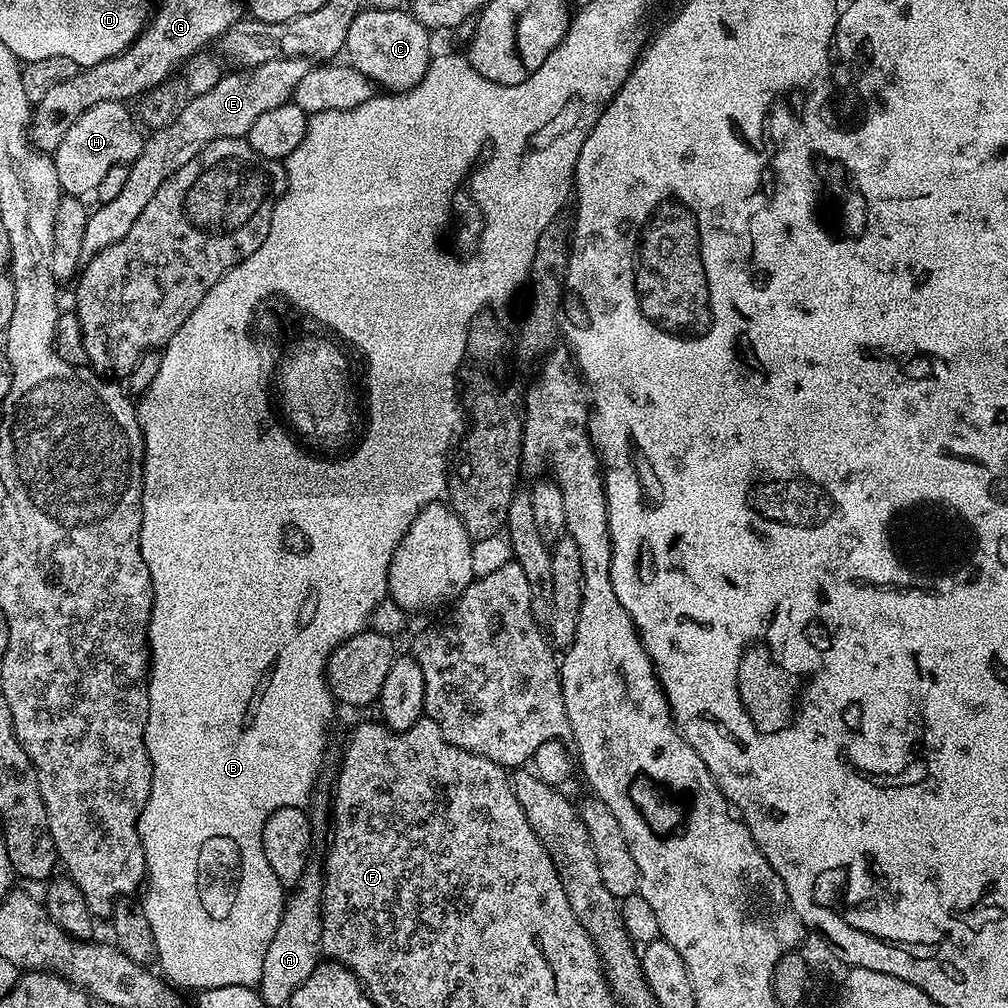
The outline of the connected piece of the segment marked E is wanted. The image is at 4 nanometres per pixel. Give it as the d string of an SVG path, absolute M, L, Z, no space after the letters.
M302 58L262 62L262 66L254 66L243 70L232 70L232 73L221 75L219 82L210 86L206 94L191 97L177 112L173 120L165 128L157 128L144 141L144 148L138 158L131 161L128 168L126 186L111 202L100 204L89 215L86 222L86 234L82 237L82 250L85 257L91 258L106 250L114 242L118 242L130 234L130 226L138 222L138 214L146 210L150 198L158 194L158 186L170 178L190 158L194 158L210 142L222 138L247 137L250 126L266 110L274 110L274 106L289 103L295 97L298 82L306 78L310 64Z

